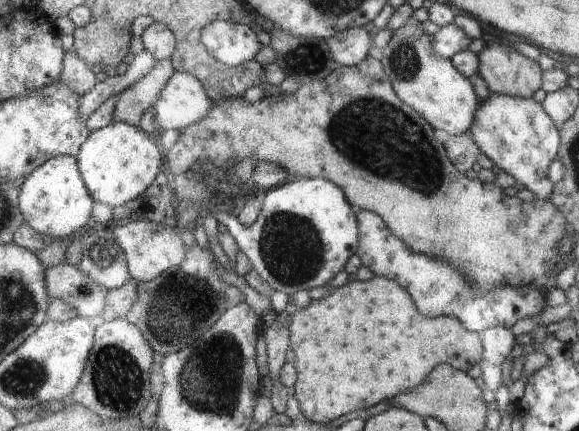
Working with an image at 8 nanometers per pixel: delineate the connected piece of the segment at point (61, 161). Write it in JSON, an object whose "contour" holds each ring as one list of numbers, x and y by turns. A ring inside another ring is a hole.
{"contour":[[70,155,54,156,38,166,22,184,21,208,32,229,47,239,58,240,82,229,90,221,95,201,90,199,85,180,80,179,80,167]]}

